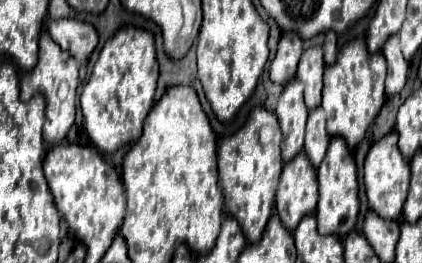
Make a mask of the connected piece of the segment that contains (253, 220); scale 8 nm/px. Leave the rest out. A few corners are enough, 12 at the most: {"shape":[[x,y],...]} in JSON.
{"shape":[[255,108],[219,144],[225,212],[259,242],[283,170],[279,120]]}

